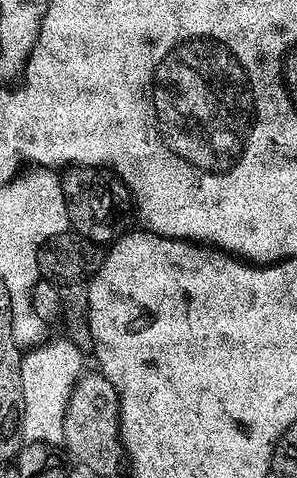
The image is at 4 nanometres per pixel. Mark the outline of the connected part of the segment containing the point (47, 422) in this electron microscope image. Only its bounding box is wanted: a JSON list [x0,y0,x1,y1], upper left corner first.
[18,336,85,447]

